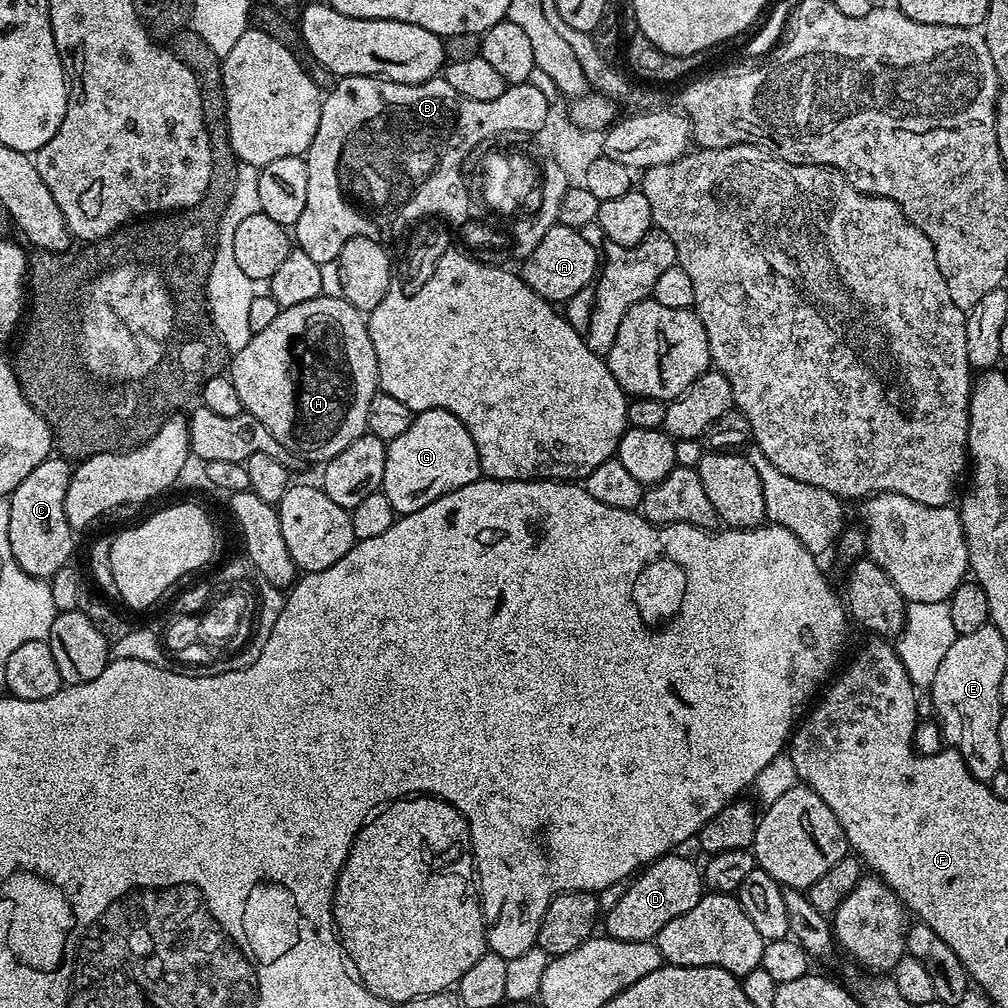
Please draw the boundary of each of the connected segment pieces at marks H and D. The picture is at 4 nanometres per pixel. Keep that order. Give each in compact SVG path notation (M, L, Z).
M323 294L318 298L310 298L310 302L301 302L298 306L281 308L278 318L274 318L274 322L270 322L270 326L266 326L266 330L253 332L250 342L246 342L246 346L242 346L242 350L233 359L230 375L234 382L234 390L238 390L238 398L242 398L245 412L249 416L258 418L258 422L262 422L262 426L266 426L266 430L270 430L270 434L274 434L274 438L278 438L278 442L282 442L282 446L286 446L289 453L296 455L297 452L298 455L305 456L308 460L317 460L317 462L334 458L334 454L342 454L342 450L346 450L346 446L350 446L350 442L354 442L354 438L364 435L366 410L370 407L370 398L374 398L380 383L378 358L374 354L374 342L370 342L365 313L356 309L343 296L325 296Z
M680 854L659 856L640 869L635 879L628 884L626 894L618 898L614 910L603 917L602 928L607 935L622 942L655 941L666 922L678 918L678 914L686 914L686 910L692 909L700 901L706 892L701 869L697 865L695 868L686 857L676 855Z

